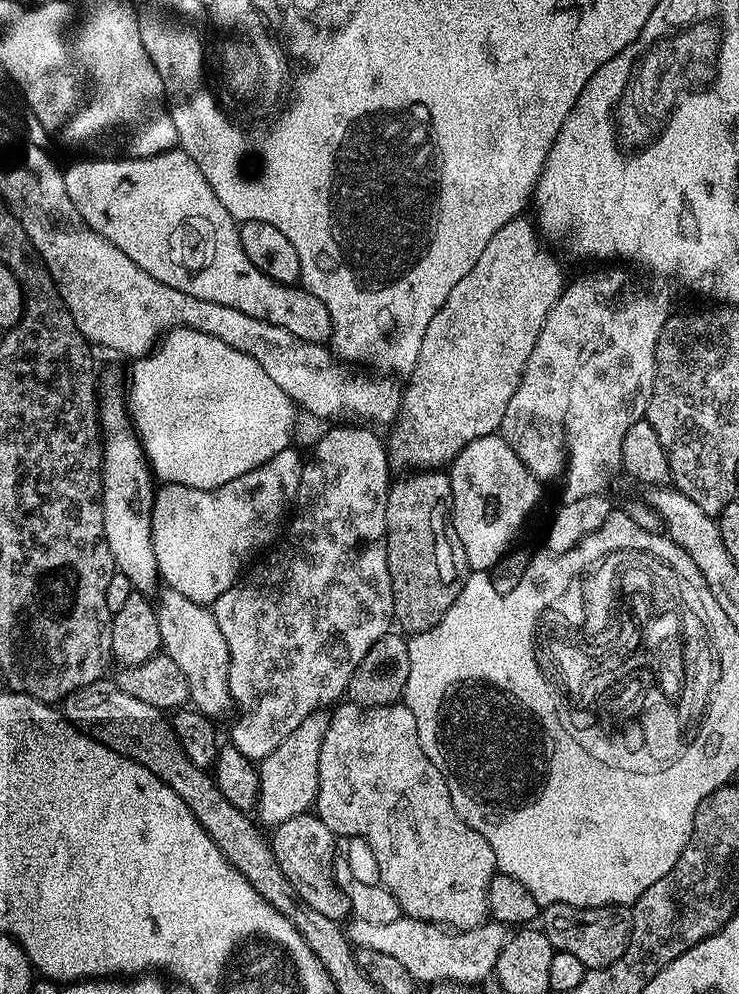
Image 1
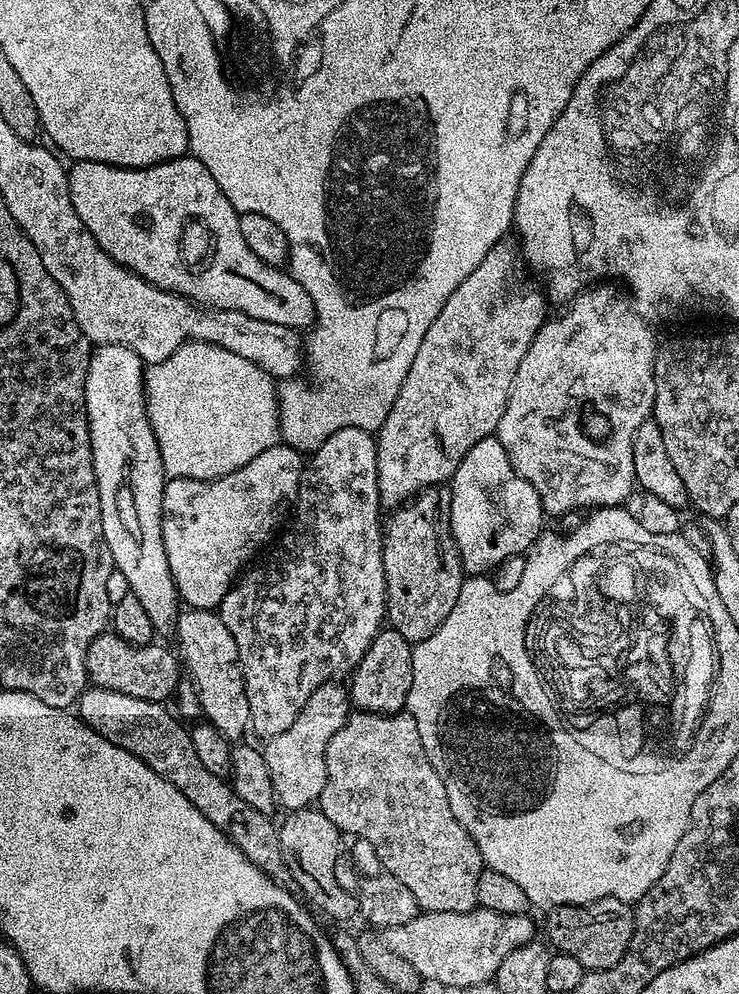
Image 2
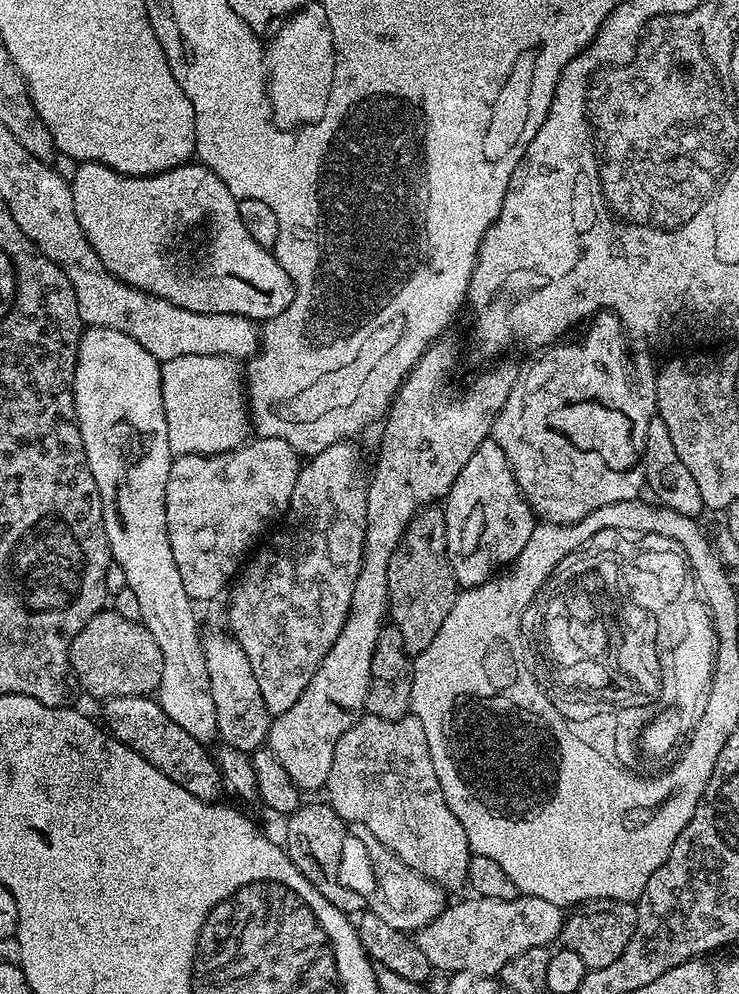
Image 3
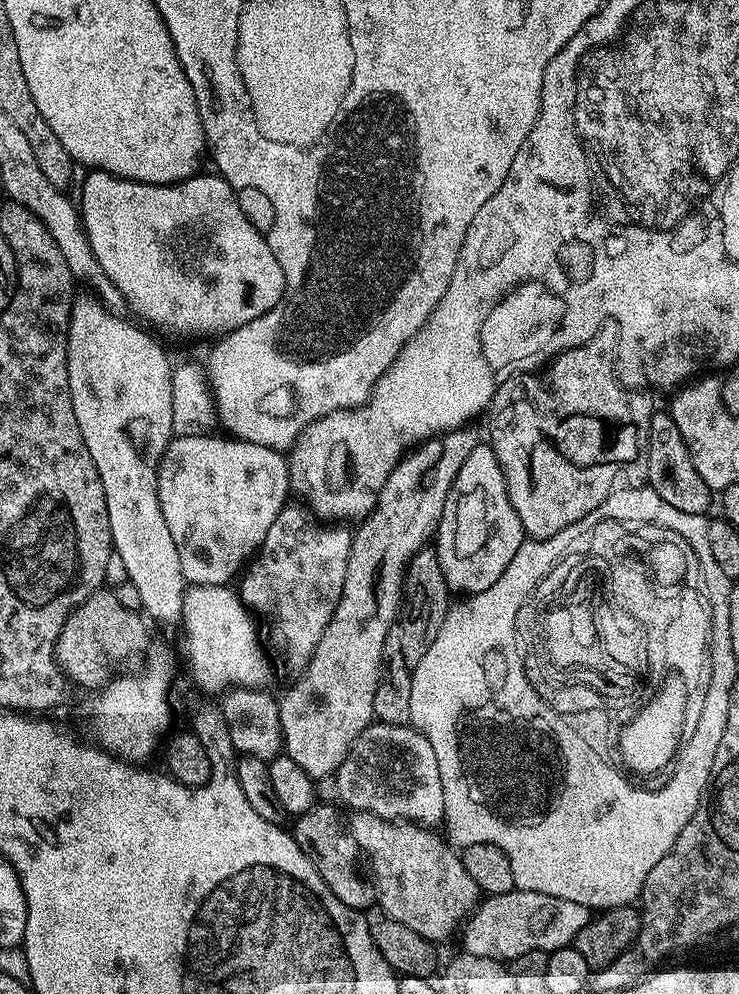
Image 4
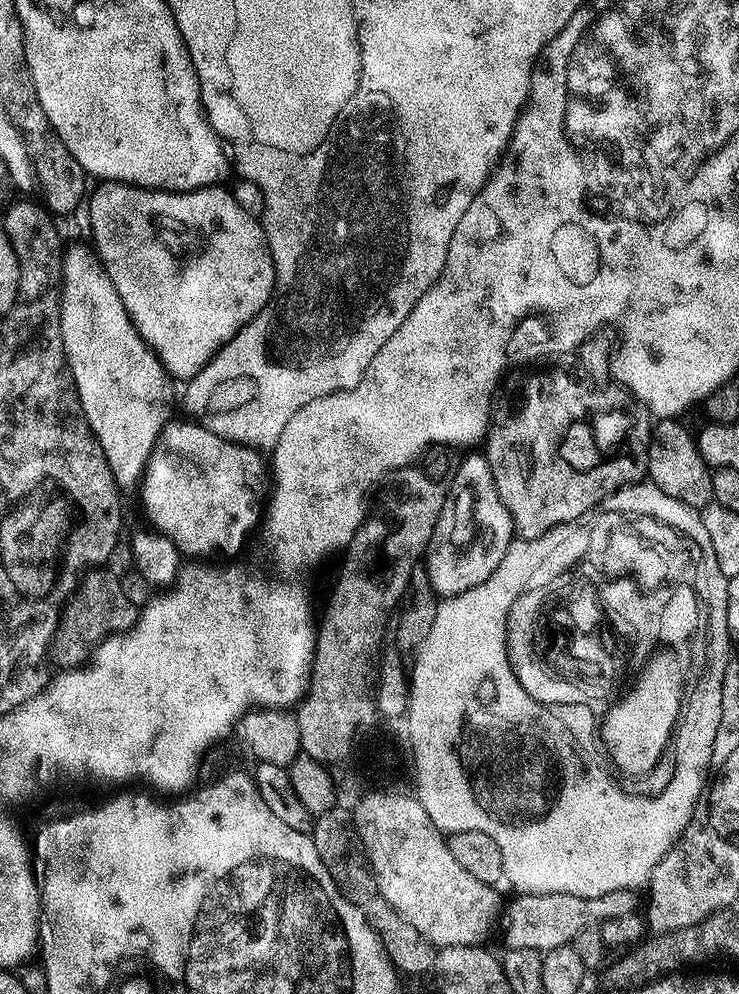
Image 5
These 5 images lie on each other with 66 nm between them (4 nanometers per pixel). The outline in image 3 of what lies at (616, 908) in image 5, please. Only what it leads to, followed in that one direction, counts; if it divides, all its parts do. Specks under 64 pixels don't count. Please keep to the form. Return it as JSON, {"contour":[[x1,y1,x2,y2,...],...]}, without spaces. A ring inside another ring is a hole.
{"contour":[[475,894,469,895,469,900,464,900,461,904,449,903,442,914,438,914,438,918,434,918,434,922,430,922,426,927,415,933,414,939,418,950,422,950,422,954,426,954,426,958,432,963,433,969,446,972,445,974,453,974,455,972,469,972,478,976,495,977,502,970,502,966,506,966,506,962,510,962,510,958,518,958,518,954,526,954,526,950,531,948,543,948,551,945,551,940,555,941,560,935,560,929,564,927,566,919,565,913,562,911,561,905,554,902,546,902,546,898,538,898,537,896,526,896,518,894,512,900,499,900,498,898,482,898]]}

